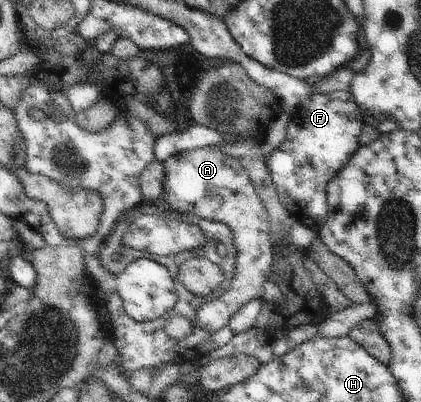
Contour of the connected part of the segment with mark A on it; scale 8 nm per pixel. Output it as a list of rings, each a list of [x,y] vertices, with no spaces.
[[[217,145],[181,151],[164,162],[166,171],[161,202],[171,214],[193,214],[228,225],[236,247],[236,266],[229,290],[203,304],[197,311],[198,324],[217,332],[229,323],[231,315],[251,299],[261,298],[263,285],[272,271],[273,247],[270,242],[271,218],[255,191],[249,172]]]

